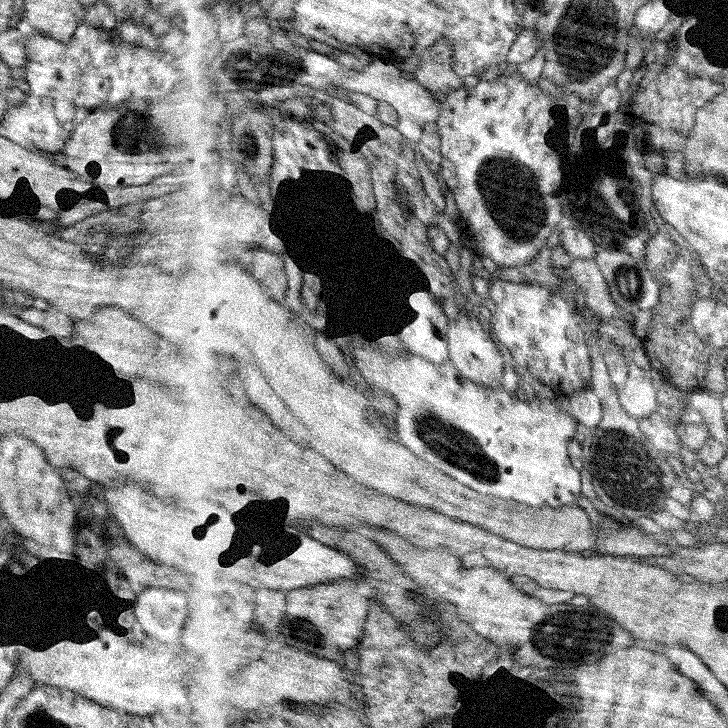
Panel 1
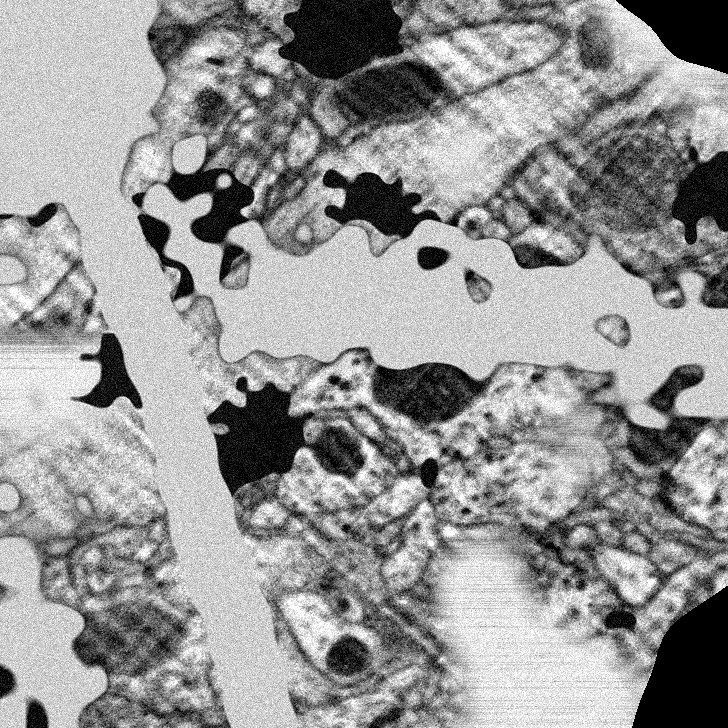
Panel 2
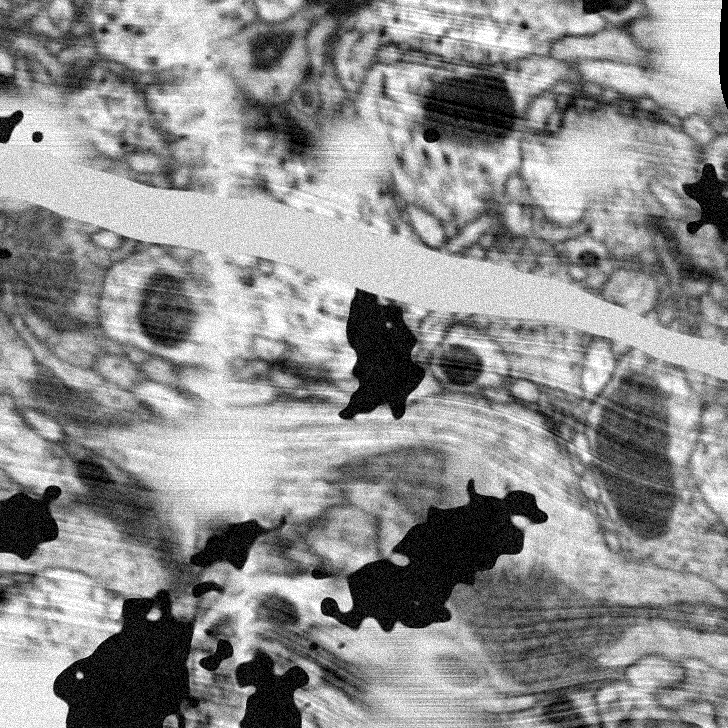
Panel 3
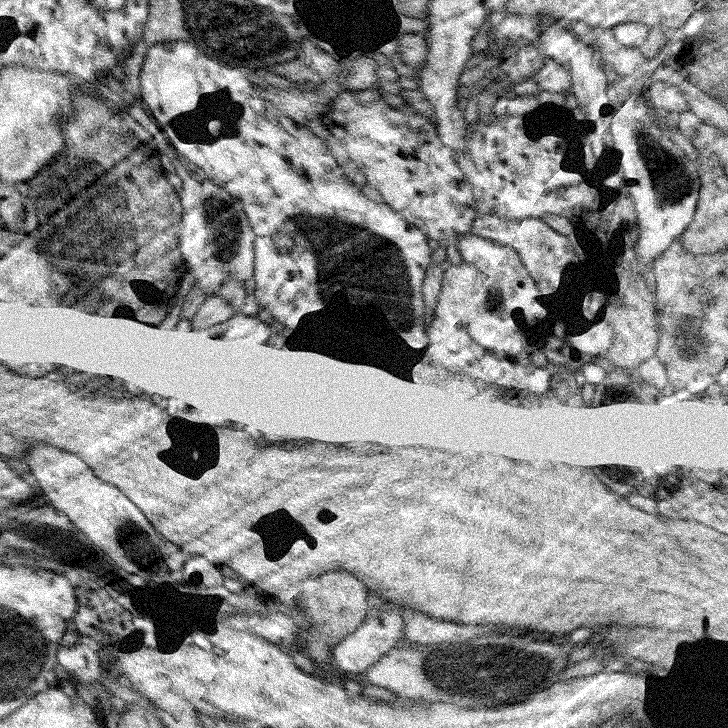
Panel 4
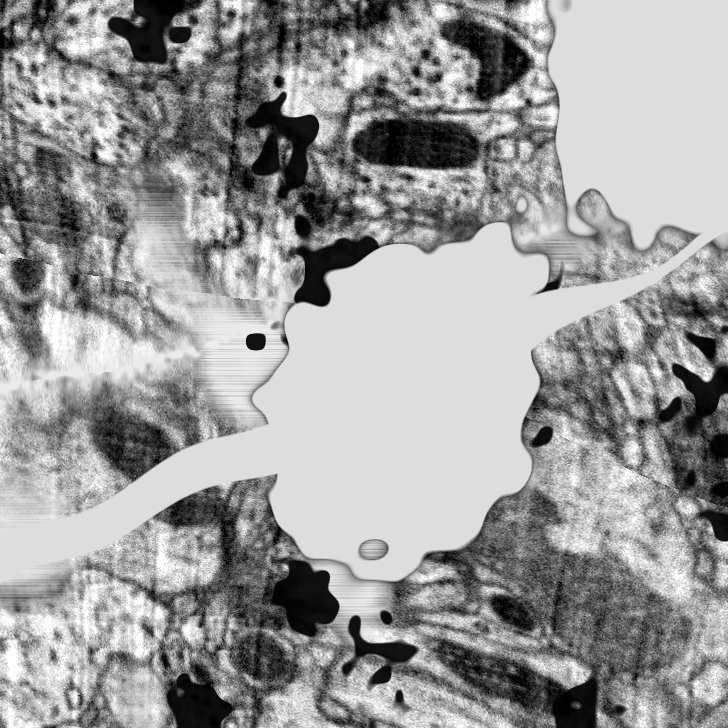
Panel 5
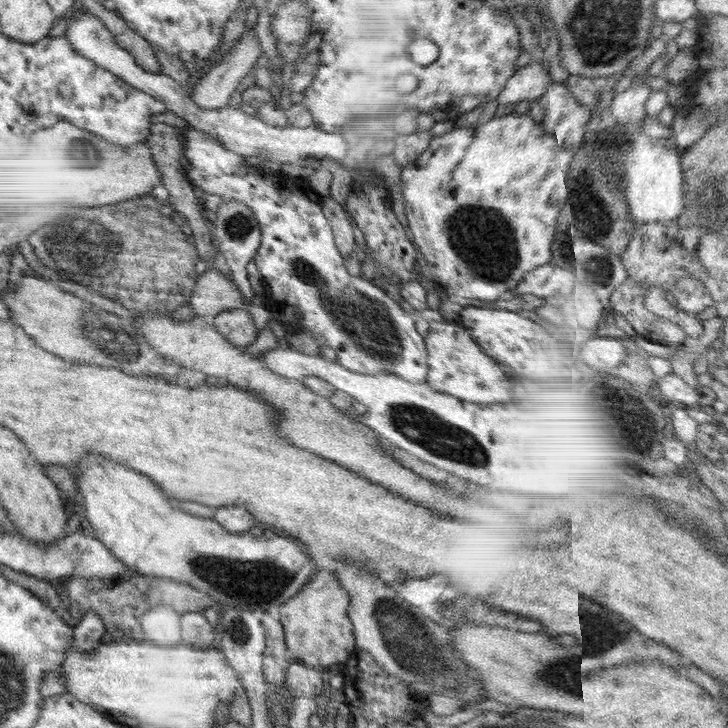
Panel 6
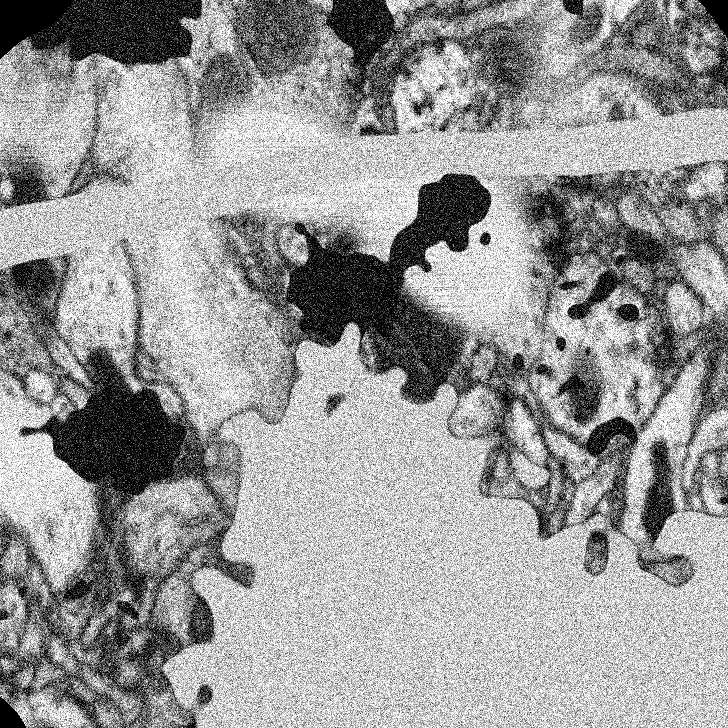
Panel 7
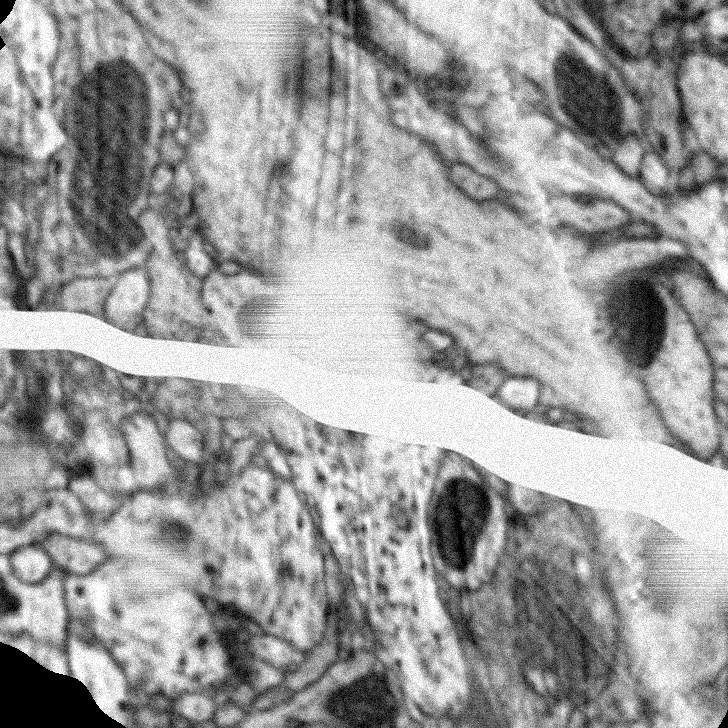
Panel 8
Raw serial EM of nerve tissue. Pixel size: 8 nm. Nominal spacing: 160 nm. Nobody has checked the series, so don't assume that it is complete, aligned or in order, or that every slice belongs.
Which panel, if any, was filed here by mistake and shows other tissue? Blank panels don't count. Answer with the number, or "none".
none

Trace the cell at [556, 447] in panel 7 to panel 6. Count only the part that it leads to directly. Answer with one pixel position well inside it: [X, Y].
[545, 282]

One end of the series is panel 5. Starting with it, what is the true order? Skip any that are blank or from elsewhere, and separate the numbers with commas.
5, 3, 8, 2, 4, 7, 6, 1

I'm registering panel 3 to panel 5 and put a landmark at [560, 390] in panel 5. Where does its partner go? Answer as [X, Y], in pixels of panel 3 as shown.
[541, 392]

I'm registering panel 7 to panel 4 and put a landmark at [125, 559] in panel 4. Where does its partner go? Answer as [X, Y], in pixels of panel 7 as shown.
[73, 334]

